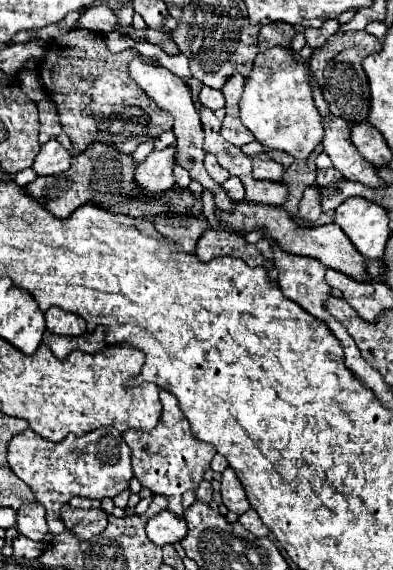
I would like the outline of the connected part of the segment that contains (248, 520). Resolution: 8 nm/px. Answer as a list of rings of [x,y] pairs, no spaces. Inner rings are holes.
[[[250,508],[248,512],[244,512],[238,522],[240,522],[248,532],[252,532],[254,536],[268,536],[268,534],[270,534],[270,530],[264,526],[264,522],[260,520],[260,516],[258,516],[258,512],[256,512],[254,508]]]

